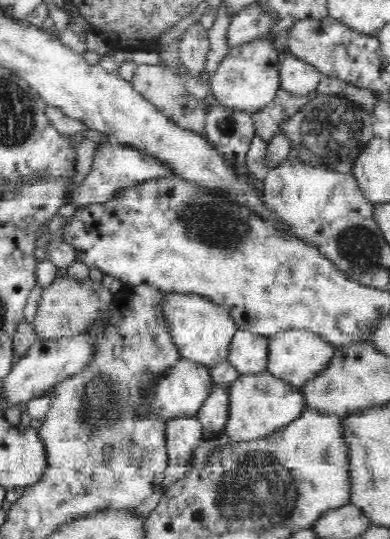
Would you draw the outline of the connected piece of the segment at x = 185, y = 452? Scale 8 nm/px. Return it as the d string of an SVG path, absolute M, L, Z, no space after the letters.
M182 416L168 421L165 443L168 446L168 462L192 463L195 450L205 441L204 429L197 416Z

